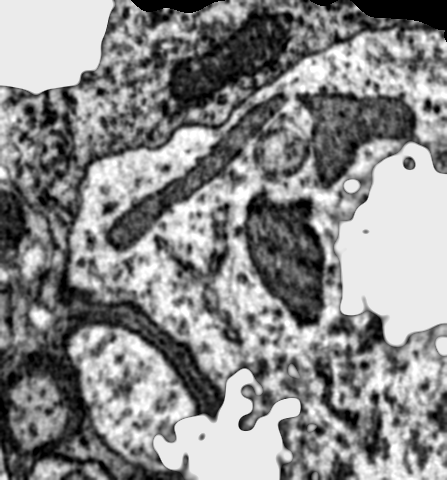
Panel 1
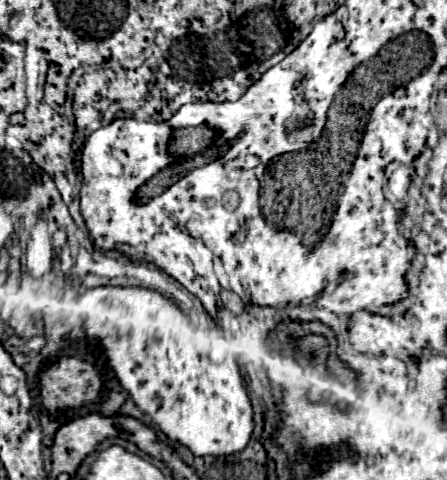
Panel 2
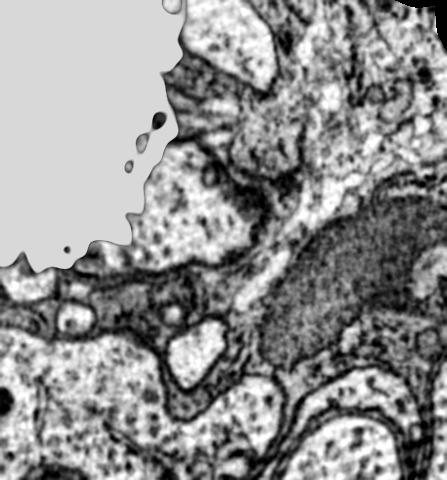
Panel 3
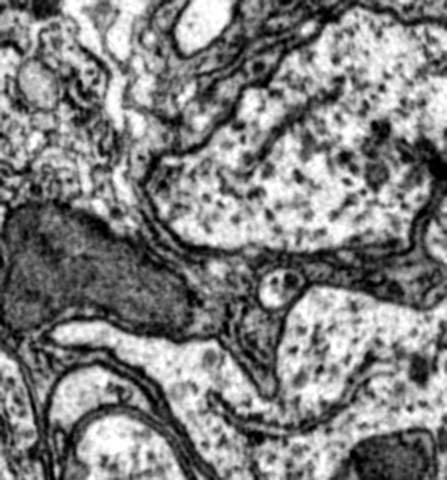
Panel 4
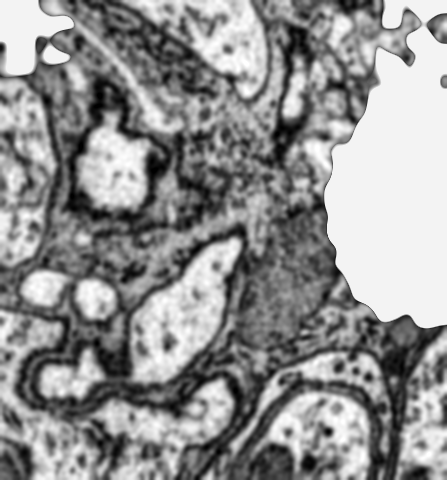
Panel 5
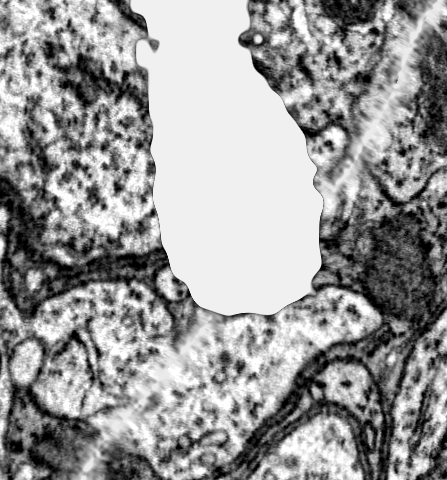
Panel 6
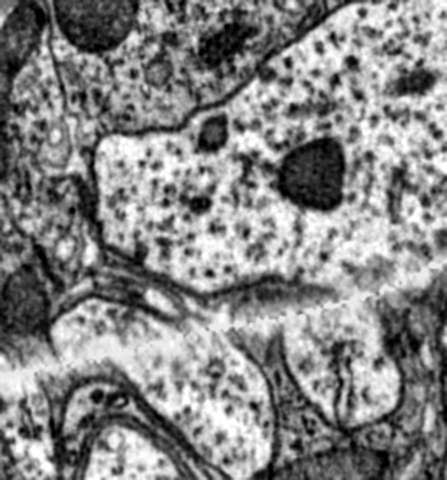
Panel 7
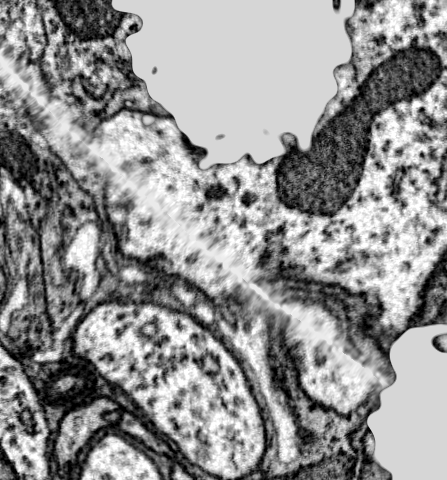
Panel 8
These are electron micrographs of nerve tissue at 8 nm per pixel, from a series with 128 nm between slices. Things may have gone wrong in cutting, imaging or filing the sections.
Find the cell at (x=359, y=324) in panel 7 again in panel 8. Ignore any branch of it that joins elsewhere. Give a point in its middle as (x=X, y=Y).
(x=343, y=380)

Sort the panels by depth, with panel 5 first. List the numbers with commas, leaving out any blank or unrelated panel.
5, 3, 4, 6, 7, 8, 2, 1

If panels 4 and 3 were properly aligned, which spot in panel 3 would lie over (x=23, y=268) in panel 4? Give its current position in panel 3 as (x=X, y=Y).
(x=419, y=274)

